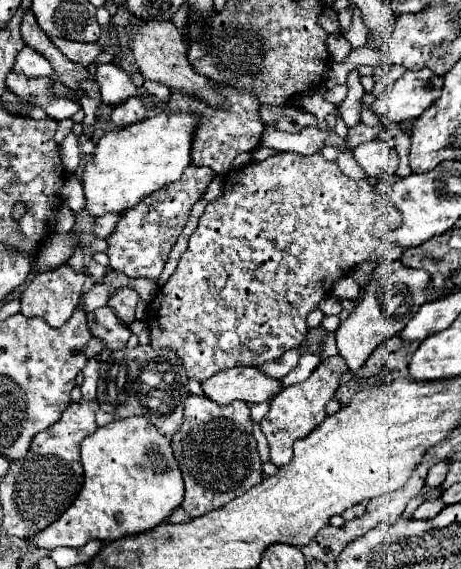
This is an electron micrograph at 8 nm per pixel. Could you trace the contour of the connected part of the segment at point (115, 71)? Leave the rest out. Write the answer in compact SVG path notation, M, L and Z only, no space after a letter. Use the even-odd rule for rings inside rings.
M113 63L99 65L97 73L95 73L95 81L97 81L99 89L101 89L103 103L107 103L107 105L121 103L127 97L148 98L150 96L150 93L143 87L135 87L131 83L131 79L127 77L127 73L123 69L119 69L117 65L113 65Z

